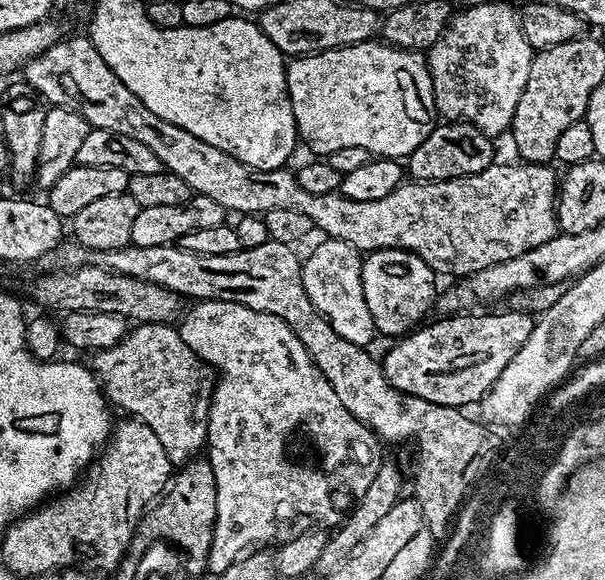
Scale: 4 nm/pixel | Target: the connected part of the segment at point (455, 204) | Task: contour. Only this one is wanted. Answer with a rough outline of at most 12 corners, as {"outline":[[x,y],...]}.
{"outline":[[90,38],[22,64],[48,104],[153,149],[224,212],[305,213],[469,277],[560,234],[546,163],[305,193],[145,109]]}

